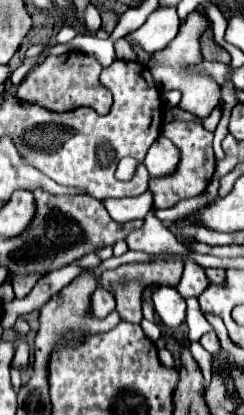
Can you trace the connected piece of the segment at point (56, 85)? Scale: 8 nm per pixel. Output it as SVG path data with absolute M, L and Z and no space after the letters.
M64 53L58 57L46 57L36 65L18 87L18 99L26 105L40 105L48 111L60 111L58 107L92 107L98 115L106 115L112 107L112 93L100 83L102 65L90 53Z

